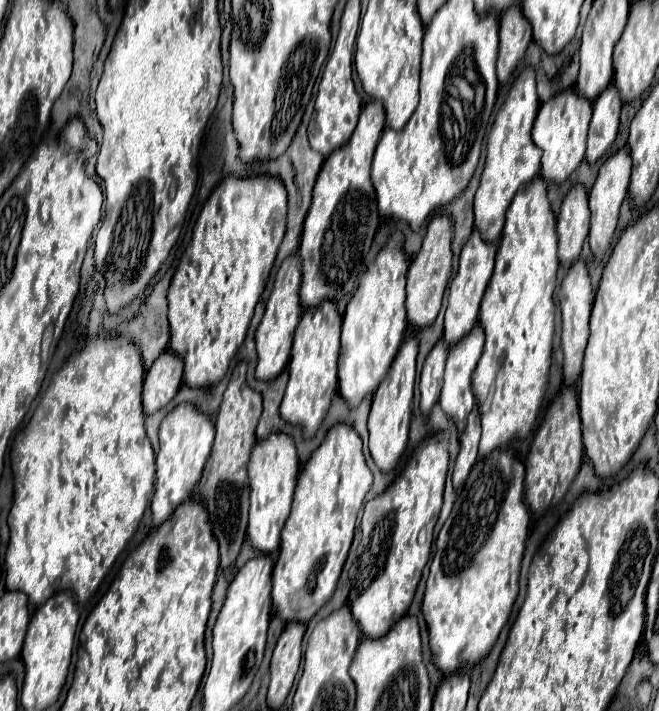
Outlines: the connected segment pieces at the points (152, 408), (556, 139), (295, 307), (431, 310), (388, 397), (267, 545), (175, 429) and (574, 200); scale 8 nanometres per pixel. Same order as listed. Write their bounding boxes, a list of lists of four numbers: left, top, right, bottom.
[[143,350,183,414],[533,90,591,184],[255,254,303,382],[407,216,453,328],[369,338,417,472],[247,434,299,552],[151,404,215,528],[557,184,589,270]]

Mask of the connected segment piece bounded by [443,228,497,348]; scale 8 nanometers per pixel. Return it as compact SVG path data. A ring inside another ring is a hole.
M475 228L471 238L467 240L467 244L463 246L463 252L461 252L461 258L459 258L459 270L457 270L457 274L451 280L451 286L449 286L449 304L447 304L447 310L445 310L445 334L443 334L447 348L455 346L477 324L481 298L485 294L485 286L487 286L491 272L493 272L495 254L497 254L497 246L485 242L481 238L479 230Z

